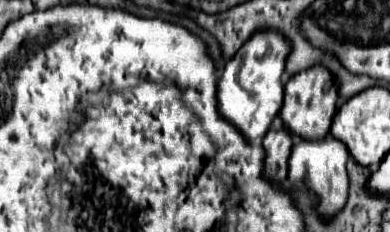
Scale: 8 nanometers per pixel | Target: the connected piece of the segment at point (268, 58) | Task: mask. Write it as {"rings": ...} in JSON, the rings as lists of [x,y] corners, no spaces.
{"rings":[[[267,28],[259,34],[253,34],[249,42],[245,42],[237,54],[227,62],[223,76],[219,80],[219,112],[225,120],[229,120],[233,126],[237,126],[247,140],[255,140],[265,136],[269,130],[273,118],[283,106],[283,72],[285,72],[285,60],[291,54],[291,42],[275,30]]]}

